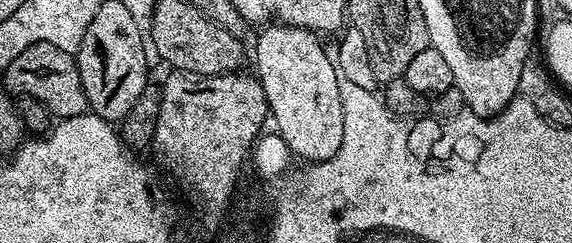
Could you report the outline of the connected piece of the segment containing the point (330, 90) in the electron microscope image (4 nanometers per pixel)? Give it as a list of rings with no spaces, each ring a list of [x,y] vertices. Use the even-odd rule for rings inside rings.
[[[272,22],[263,29],[256,40],[256,69],[254,75],[266,90],[266,102],[271,123],[276,123],[275,131],[283,138],[293,157],[301,156],[304,162],[319,162],[334,158],[338,146],[342,146],[344,129],[344,107],[340,97],[340,76],[333,57],[324,53],[320,45],[321,37],[308,28],[295,28],[293,24]]]

